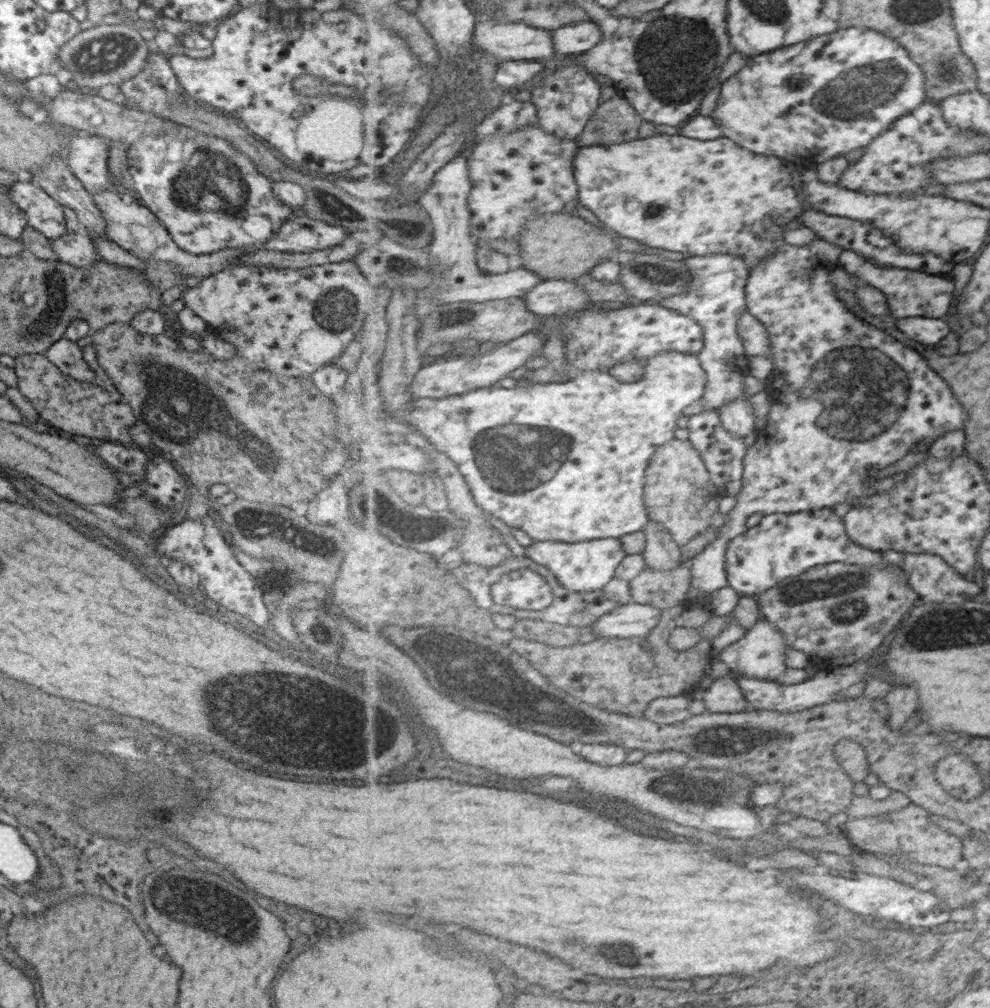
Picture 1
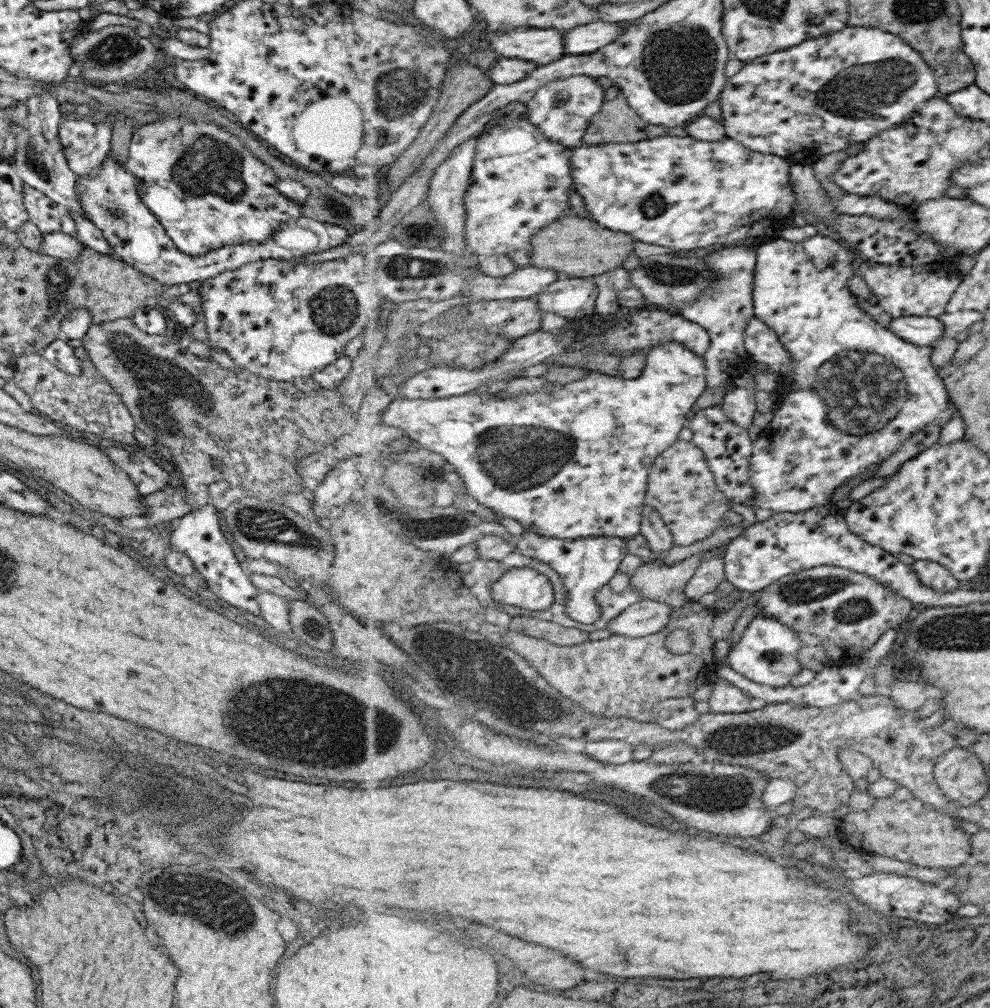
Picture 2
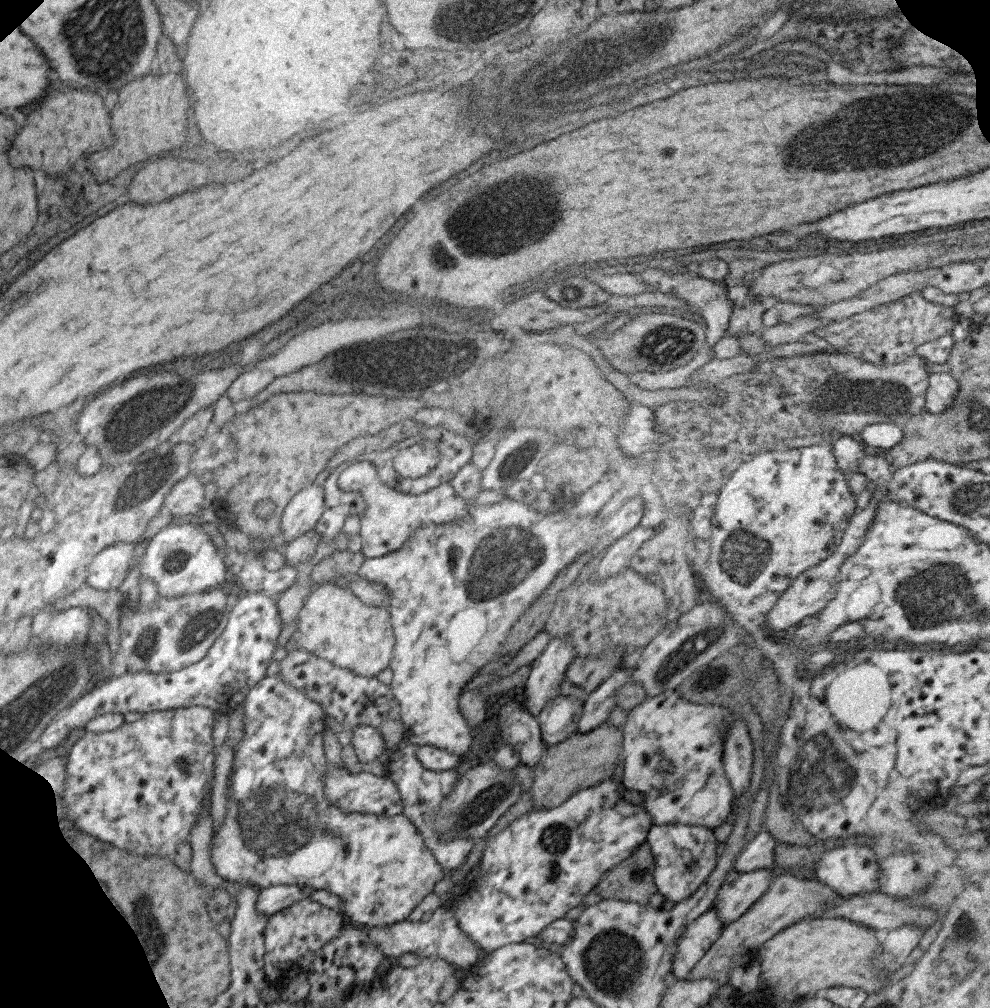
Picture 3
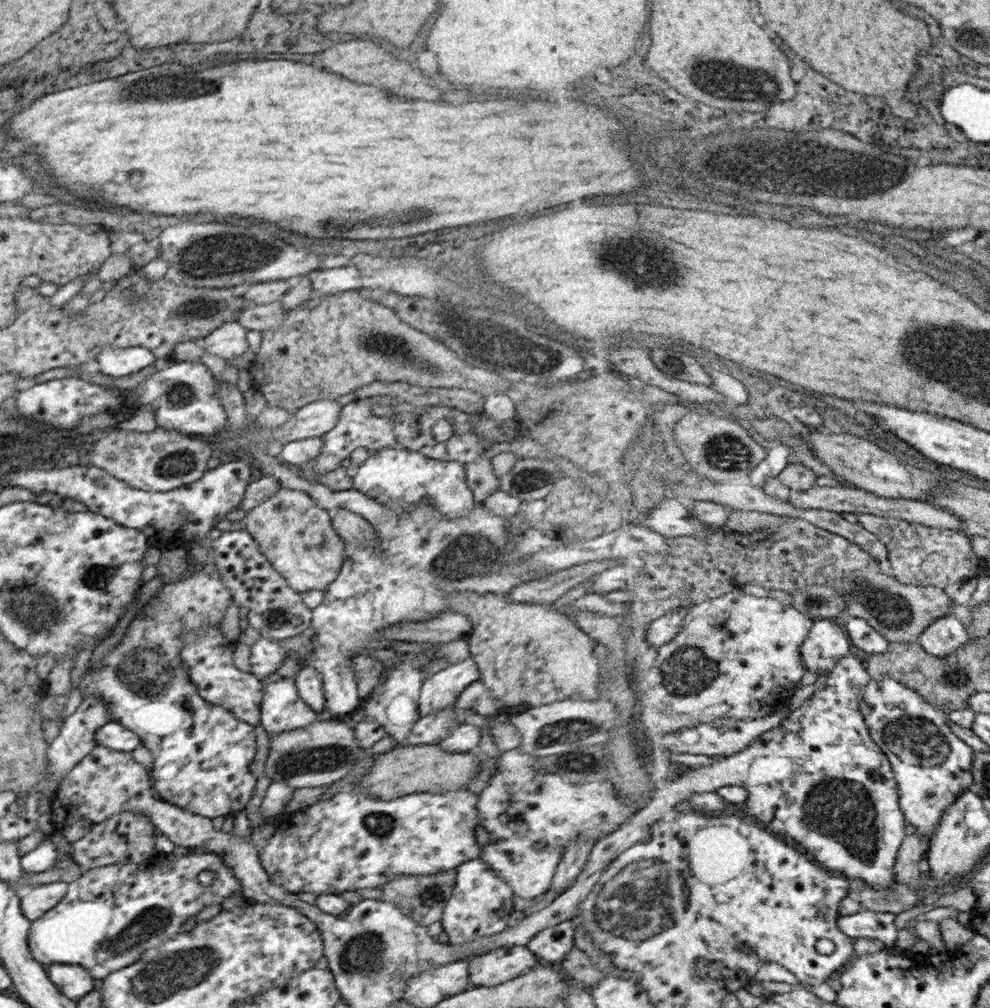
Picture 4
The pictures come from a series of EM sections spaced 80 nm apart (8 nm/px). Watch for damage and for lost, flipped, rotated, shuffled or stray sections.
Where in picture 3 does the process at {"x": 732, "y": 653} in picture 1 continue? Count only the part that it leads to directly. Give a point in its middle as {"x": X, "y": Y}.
{"x": 182, "y": 560}

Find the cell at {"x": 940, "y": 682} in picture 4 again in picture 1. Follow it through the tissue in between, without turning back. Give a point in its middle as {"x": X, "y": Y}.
{"x": 21, "y": 305}

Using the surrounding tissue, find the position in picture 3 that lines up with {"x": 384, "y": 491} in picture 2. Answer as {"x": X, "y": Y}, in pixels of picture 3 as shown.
{"x": 590, "y": 446}

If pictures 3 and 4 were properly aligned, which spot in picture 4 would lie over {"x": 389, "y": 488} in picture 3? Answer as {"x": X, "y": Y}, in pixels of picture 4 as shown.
{"x": 411, "y": 437}

